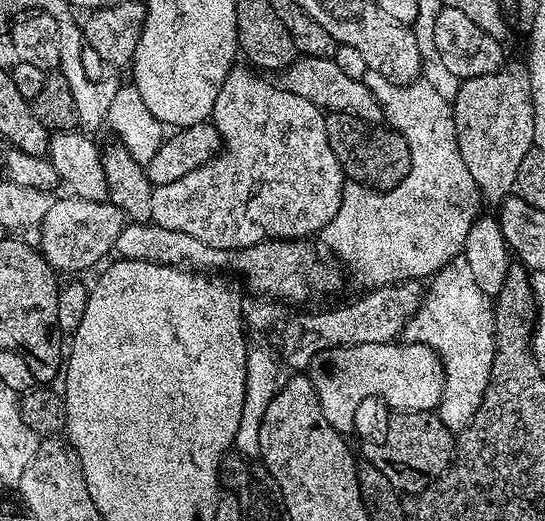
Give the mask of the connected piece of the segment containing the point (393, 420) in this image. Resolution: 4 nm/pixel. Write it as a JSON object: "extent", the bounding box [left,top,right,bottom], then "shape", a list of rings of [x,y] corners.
{"extent":[354,396,456,494],"shape":[[[378,396],[364,398],[356,409],[354,432],[362,439],[361,455],[386,475],[399,494],[422,493],[454,463],[456,436],[444,426],[437,411],[399,412]]]}

